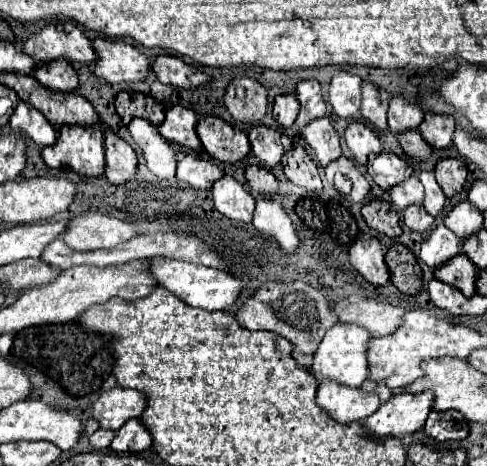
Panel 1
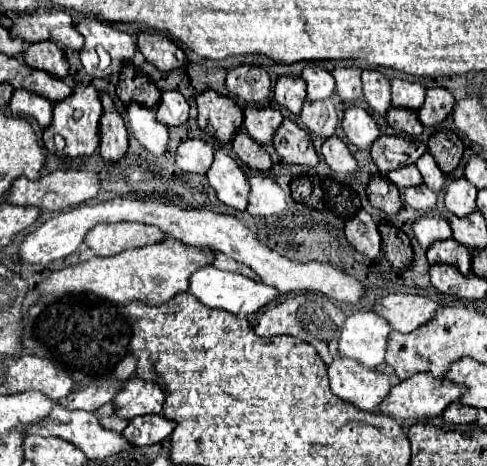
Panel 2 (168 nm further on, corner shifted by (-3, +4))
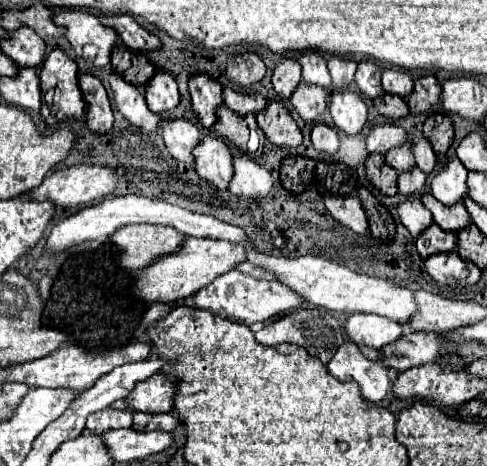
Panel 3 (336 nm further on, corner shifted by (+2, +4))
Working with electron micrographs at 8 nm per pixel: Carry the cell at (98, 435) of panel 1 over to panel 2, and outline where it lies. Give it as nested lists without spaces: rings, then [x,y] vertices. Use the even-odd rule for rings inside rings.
[[[109,416],[109,418],[99,418],[101,426],[103,428],[109,428],[109,430],[115,430],[115,432],[123,432],[125,426],[127,426],[127,420],[125,418],[119,418],[119,416]]]

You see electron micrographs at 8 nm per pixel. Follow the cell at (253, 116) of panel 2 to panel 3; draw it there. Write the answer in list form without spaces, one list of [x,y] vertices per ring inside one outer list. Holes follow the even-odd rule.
[[[224,88],[224,106],[234,110],[238,116],[248,116],[248,114],[258,114],[266,108],[268,100],[260,94],[242,94],[234,92],[232,88]]]

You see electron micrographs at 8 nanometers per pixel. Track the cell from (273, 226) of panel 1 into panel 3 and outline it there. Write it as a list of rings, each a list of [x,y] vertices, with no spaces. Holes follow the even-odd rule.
[[[248,156],[234,158],[234,178],[230,180],[230,192],[238,198],[266,198],[272,192],[272,176],[264,166]]]

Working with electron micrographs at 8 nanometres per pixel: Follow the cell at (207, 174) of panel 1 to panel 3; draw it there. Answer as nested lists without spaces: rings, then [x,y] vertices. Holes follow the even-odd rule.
[[[172,120],[172,122],[162,122],[162,138],[164,144],[174,160],[194,164],[194,154],[192,150],[200,144],[202,132],[196,124],[188,120]]]

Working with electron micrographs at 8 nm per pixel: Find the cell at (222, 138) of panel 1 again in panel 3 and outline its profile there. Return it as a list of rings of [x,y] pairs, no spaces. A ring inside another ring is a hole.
[[[206,74],[192,76],[190,78],[190,96],[192,96],[192,108],[198,116],[198,120],[202,122],[202,126],[212,128],[218,120],[216,110],[220,106],[224,106],[222,86]]]

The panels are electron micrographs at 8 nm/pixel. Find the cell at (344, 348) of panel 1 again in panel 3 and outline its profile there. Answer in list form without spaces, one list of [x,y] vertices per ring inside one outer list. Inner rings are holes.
[[[352,314],[346,320],[344,330],[350,342],[374,348],[378,352],[402,336],[402,326],[398,322],[378,314]]]

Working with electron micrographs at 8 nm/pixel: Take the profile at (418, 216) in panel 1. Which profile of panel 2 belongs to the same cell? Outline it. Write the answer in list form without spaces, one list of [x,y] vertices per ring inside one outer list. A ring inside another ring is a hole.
[[[421,184],[421,186],[411,186],[411,188],[407,188],[407,192],[405,192],[405,202],[407,202],[411,208],[415,208],[415,210],[427,212],[427,210],[435,208],[437,194],[435,194],[431,188],[427,188],[425,184]]]

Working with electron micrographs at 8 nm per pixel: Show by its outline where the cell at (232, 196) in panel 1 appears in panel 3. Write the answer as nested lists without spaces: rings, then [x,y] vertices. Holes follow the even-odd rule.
[[[204,136],[198,150],[194,150],[194,156],[198,176],[212,182],[218,190],[228,190],[230,178],[234,174],[232,154],[228,146],[220,138]]]

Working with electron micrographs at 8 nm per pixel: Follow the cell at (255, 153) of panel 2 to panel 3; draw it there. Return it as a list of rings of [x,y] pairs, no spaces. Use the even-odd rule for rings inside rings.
[[[222,106],[218,110],[218,122],[214,124],[214,130],[218,134],[222,134],[230,144],[240,148],[240,152],[248,154],[248,148],[246,148],[248,134],[250,134],[250,124],[248,122],[256,122],[256,118],[254,116],[238,118],[238,114],[234,114],[232,110],[226,110],[226,106]]]

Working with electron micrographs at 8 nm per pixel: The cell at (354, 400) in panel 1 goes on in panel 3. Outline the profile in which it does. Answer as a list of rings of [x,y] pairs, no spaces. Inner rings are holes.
[[[344,342],[326,368],[340,382],[358,382],[362,398],[368,402],[380,402],[390,390],[386,368],[370,362],[354,342]]]

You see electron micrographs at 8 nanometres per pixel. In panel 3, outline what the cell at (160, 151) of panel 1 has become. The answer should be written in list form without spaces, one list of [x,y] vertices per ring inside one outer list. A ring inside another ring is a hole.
[[[110,74],[110,86],[114,92],[116,108],[122,112],[122,116],[136,128],[140,128],[146,134],[154,134],[160,124],[160,114],[152,114],[144,100],[144,90],[130,86],[122,76]]]

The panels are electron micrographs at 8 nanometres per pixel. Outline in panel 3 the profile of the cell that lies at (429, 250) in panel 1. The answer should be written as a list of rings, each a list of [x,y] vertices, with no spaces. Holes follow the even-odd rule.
[[[408,198],[406,202],[398,204],[398,214],[414,238],[418,238],[426,228],[434,224],[430,210],[418,198]]]

